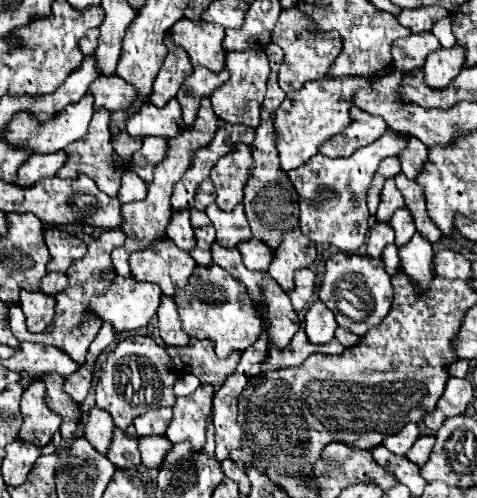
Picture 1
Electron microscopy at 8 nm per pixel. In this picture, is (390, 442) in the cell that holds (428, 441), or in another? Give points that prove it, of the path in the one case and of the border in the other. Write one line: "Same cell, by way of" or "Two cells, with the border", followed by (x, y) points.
Two cells, with the border (405, 456), (408, 453), (408, 450), (414, 445), (414, 442), (416, 442), (416, 440), (419, 438), (419, 435)

